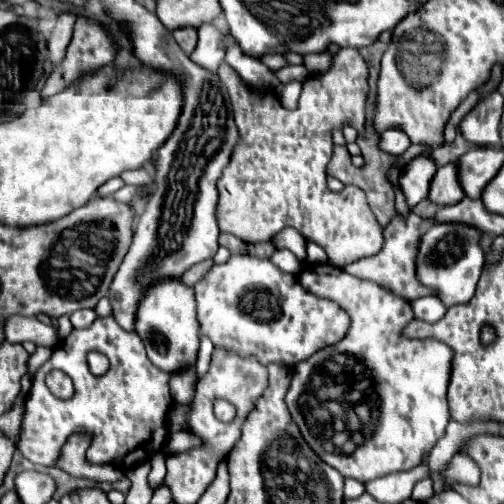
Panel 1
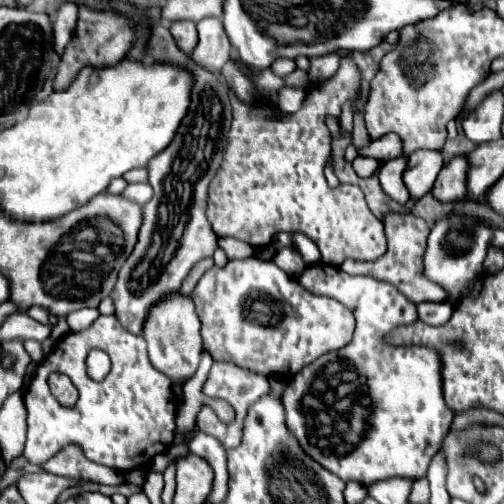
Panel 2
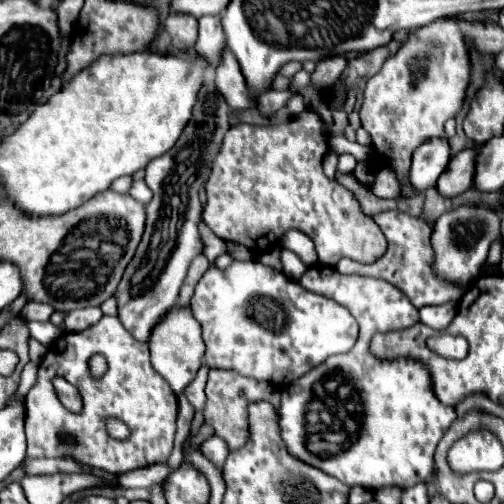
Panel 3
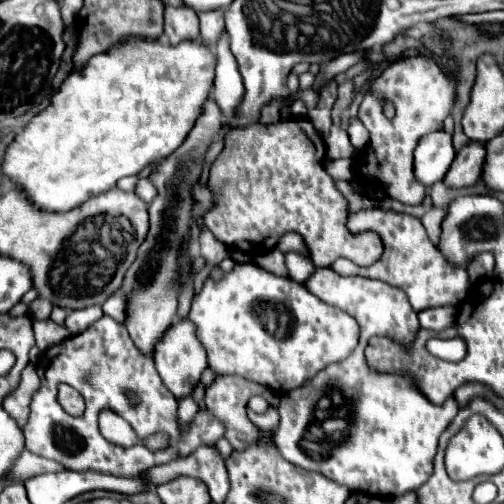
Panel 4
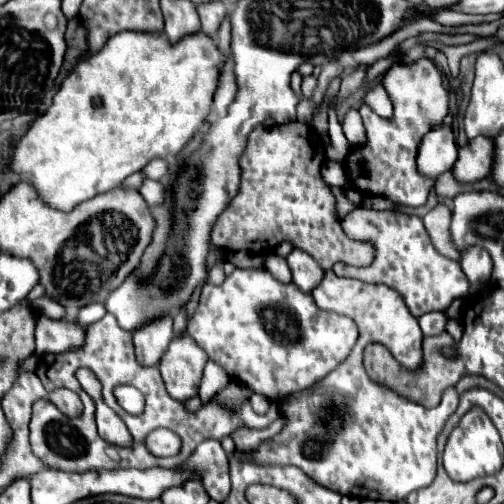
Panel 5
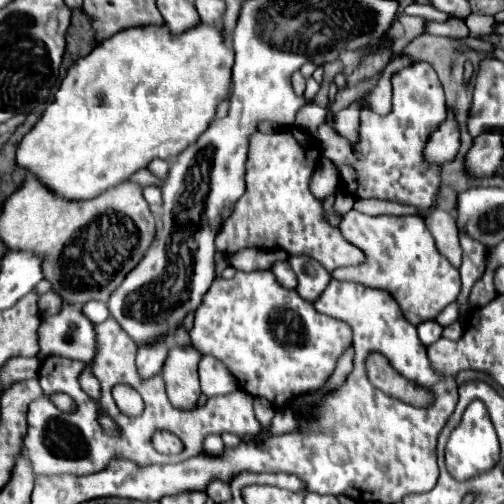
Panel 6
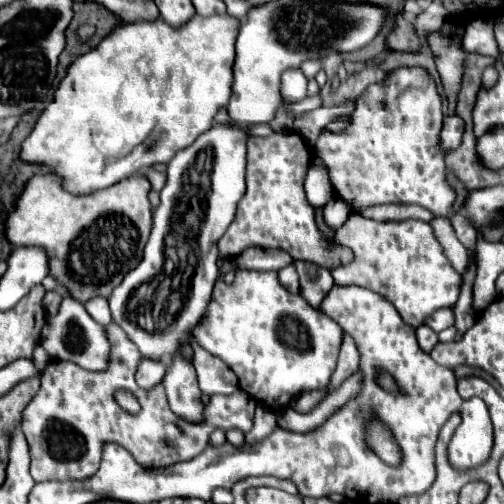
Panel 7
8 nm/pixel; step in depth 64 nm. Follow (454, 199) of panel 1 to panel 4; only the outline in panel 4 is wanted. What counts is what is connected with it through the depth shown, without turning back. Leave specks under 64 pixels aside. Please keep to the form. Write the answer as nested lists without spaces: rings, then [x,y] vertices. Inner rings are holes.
[[[470,142],[466,144],[454,158],[450,170],[444,176],[444,186],[448,188],[468,188],[480,180],[482,164],[484,164],[484,144]]]

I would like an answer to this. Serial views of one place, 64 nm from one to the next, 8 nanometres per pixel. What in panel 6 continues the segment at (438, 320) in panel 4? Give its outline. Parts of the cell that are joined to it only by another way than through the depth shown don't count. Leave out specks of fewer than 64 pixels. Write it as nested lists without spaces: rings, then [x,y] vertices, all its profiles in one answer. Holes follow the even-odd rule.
[[[428,320],[428,322],[424,322],[424,324],[418,326],[418,336],[420,336],[422,344],[428,346],[428,344],[436,342],[442,336],[442,328],[434,320]]]

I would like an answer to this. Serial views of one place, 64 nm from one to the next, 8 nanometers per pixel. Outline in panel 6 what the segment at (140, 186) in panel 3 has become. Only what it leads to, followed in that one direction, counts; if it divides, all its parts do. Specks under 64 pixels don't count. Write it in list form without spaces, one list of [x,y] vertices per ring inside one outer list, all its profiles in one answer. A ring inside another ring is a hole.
[[[146,186],[144,198],[150,206],[162,206],[162,190],[158,186]]]

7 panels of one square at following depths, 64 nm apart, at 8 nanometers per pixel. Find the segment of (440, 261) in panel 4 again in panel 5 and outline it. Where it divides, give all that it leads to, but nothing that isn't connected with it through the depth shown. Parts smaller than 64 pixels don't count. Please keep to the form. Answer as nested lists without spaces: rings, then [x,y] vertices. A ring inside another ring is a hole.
[[[356,208],[342,219],[342,229],[352,240],[370,241],[376,246],[376,260],[372,266],[354,268],[348,264],[334,264],[336,276],[358,278],[362,282],[386,284],[400,292],[410,312],[420,318],[432,310],[446,310],[456,298],[464,298],[470,290],[470,282],[460,268],[460,262],[448,260],[432,246],[428,232],[418,216],[402,212],[372,212],[368,208]]]

